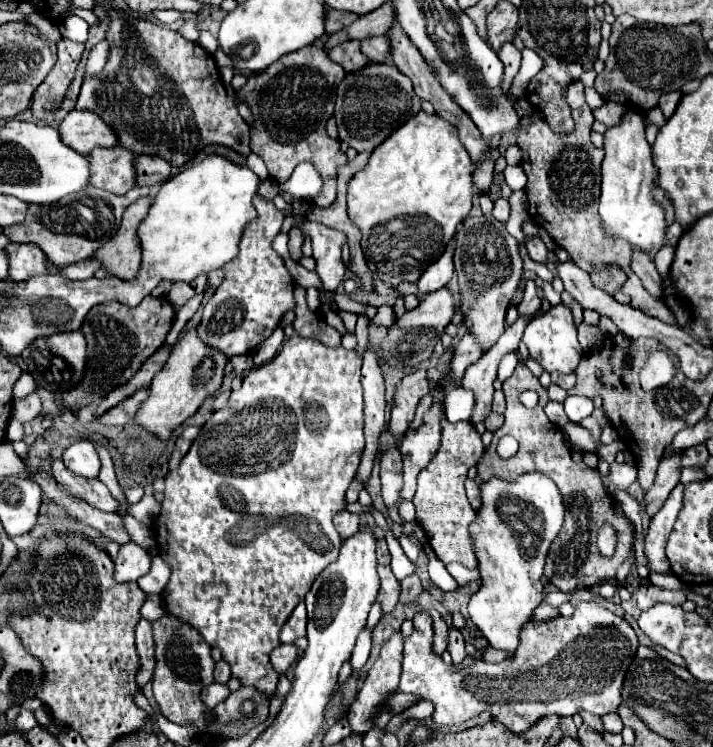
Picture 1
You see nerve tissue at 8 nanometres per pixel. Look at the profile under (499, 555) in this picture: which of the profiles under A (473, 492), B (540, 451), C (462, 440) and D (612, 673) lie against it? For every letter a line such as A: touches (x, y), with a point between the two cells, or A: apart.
A: touches (480, 497)
B: touches (562, 503)
C: touches (471, 540)
D: touches (519, 641)

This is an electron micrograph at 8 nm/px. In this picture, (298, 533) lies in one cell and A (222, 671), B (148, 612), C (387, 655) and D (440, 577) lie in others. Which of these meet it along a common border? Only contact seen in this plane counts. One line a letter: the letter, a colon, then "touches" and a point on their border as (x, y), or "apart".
A: touches (228, 665)
B: touches (164, 602)
C: apart
D: apart

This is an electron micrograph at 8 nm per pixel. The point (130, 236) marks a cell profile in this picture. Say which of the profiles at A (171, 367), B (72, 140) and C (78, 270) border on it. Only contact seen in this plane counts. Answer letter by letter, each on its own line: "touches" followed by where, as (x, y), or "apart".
A: apart
B: apart
C: touches (100, 261)

